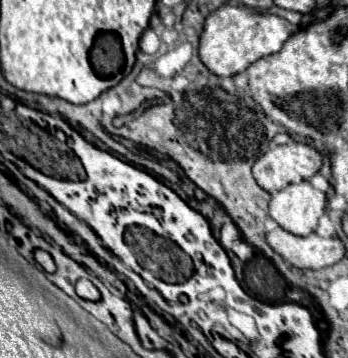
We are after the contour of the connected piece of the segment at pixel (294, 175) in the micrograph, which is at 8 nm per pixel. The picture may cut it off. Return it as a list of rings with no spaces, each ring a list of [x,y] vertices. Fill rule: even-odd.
[[[285,144],[273,146],[253,166],[257,184],[267,190],[281,190],[287,184],[309,180],[321,168],[319,152],[309,144]]]

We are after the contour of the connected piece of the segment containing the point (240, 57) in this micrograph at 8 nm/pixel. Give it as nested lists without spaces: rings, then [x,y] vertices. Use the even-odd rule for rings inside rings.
[[[227,2],[207,16],[199,42],[199,58],[209,68],[209,72],[219,78],[229,78],[245,72],[251,62],[279,52],[293,32],[297,32],[297,26],[293,26],[285,18],[279,18],[275,14],[259,14],[257,10],[249,10],[247,6]]]

